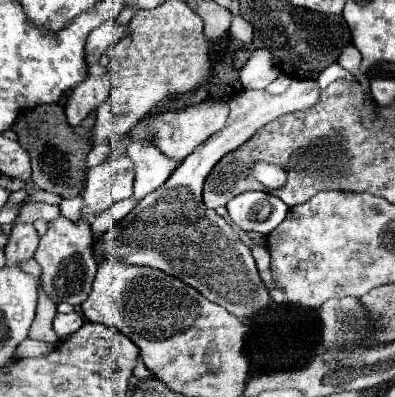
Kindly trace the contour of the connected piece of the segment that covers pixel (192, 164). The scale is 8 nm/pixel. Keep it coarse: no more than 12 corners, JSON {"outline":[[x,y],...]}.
{"outline":[[321,89],[243,91],[225,127],[97,239],[249,319],[269,291],[251,249],[203,205],[203,181]]}

